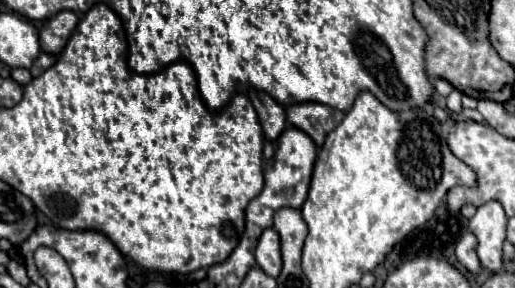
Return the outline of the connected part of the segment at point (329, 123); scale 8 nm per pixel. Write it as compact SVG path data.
M319 102L291 104L285 108L285 112L287 112L287 122L309 134L317 146L323 144L327 132L333 130L345 116L341 110L335 110Z

